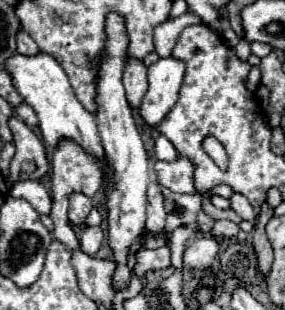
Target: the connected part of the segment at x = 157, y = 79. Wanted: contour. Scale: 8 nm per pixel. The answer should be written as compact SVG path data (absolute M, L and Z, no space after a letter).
M160 58L158 62L154 62L150 68L148 68L148 92L140 104L140 116L144 118L144 122L148 126L158 126L164 116L172 110L172 106L178 102L178 92L180 92L180 86L184 82L184 62L176 60L176 58Z

